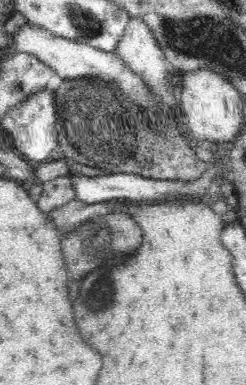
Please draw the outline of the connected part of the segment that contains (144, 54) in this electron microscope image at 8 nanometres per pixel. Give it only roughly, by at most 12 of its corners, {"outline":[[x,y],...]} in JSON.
{"outline":[[129,18],[113,52],[168,105],[166,61],[151,28]]}

